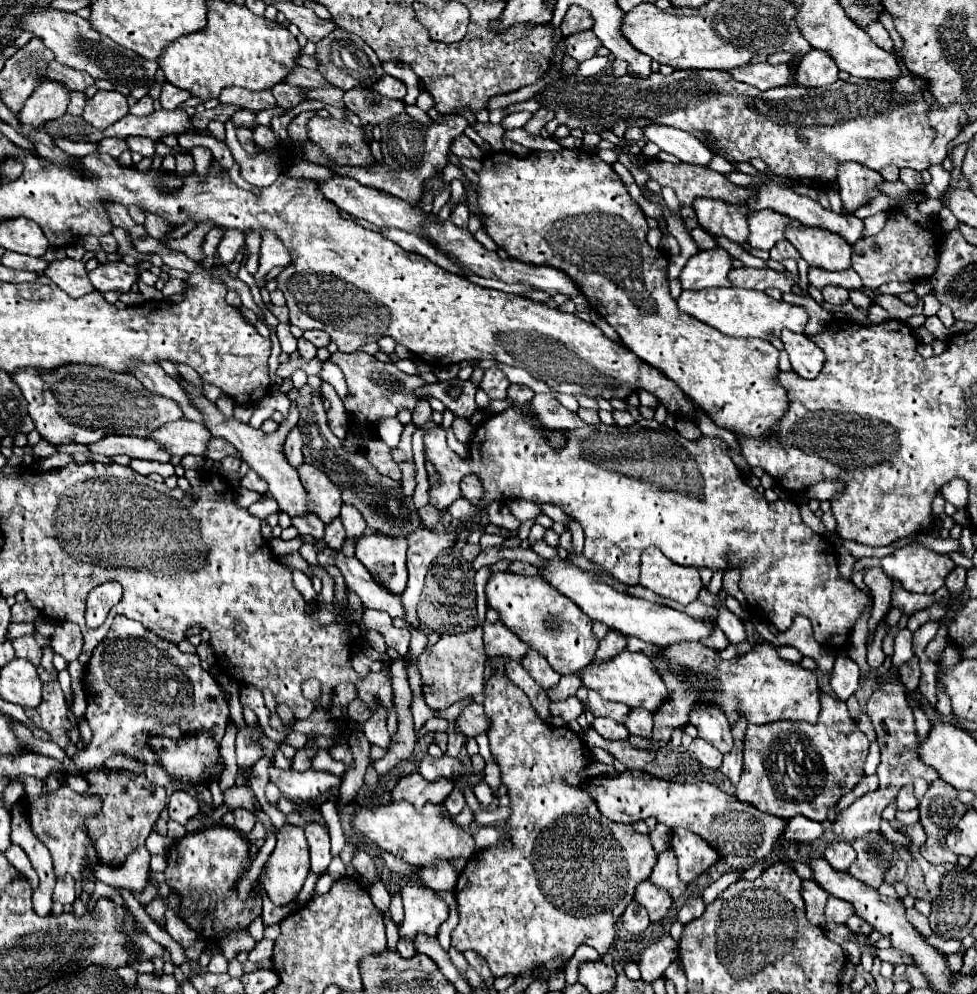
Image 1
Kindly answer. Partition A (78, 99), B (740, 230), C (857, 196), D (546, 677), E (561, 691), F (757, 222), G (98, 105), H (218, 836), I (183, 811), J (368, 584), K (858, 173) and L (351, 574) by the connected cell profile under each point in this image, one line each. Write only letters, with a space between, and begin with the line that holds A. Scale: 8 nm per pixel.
A
B
C K
D
E
F
G
H
I
J L

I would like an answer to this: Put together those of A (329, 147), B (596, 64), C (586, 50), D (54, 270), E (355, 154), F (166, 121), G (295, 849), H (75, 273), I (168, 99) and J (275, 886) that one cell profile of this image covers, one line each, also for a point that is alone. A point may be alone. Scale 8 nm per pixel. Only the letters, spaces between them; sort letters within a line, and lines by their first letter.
A E
B
C
D H
F
G J
I

